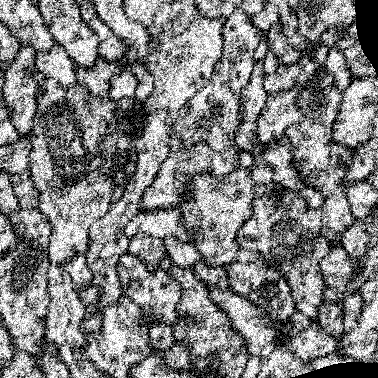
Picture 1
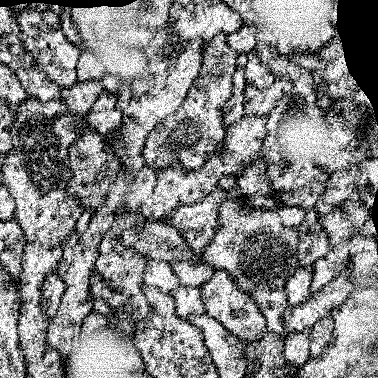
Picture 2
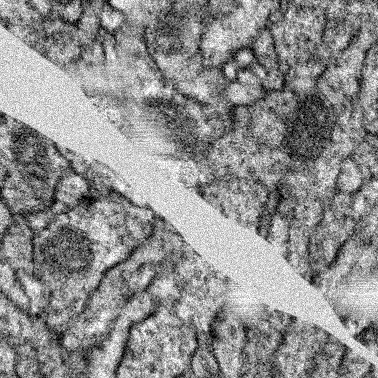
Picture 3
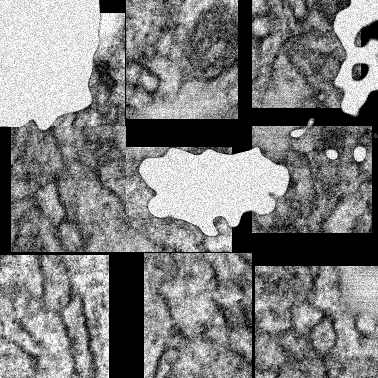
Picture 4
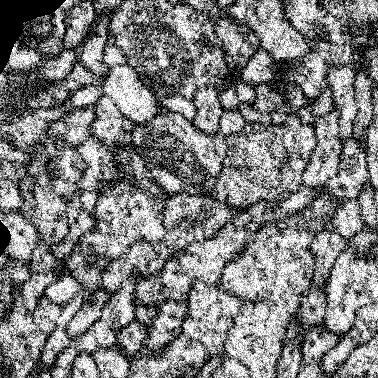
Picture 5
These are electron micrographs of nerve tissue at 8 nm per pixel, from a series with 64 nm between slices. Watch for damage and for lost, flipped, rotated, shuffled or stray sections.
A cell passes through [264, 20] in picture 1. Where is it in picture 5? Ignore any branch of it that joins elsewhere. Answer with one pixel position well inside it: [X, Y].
[113, 56]

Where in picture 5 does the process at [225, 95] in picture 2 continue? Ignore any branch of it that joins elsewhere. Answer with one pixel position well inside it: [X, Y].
[187, 161]

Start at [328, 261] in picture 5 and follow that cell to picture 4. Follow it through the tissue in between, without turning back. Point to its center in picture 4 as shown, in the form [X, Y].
[67, 232]

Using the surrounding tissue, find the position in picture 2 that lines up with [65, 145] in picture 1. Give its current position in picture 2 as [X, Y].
[40, 155]

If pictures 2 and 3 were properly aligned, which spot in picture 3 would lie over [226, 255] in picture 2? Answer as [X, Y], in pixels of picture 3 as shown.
[106, 254]

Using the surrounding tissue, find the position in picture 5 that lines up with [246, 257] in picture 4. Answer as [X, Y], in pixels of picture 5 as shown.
[160, 266]

